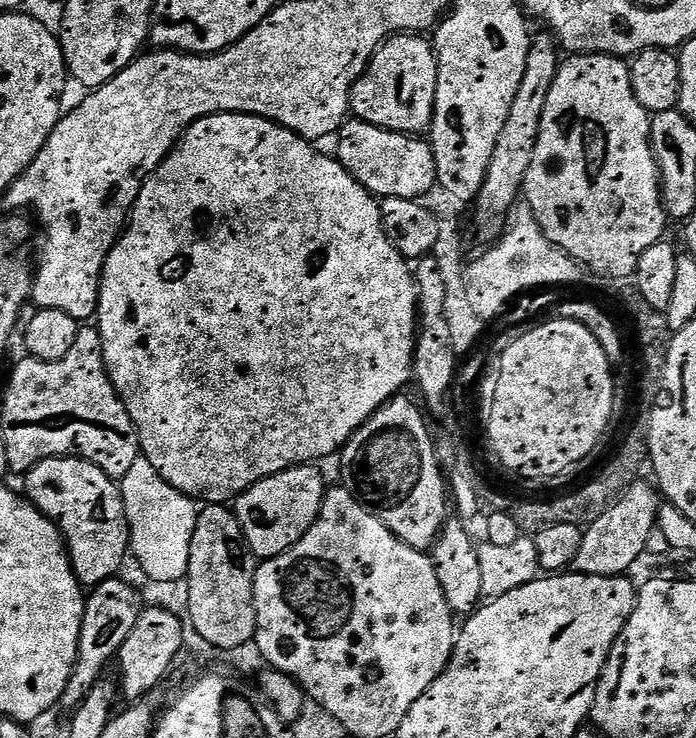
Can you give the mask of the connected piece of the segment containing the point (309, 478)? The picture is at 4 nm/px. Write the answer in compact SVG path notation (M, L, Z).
M298 464L282 470L262 482L250 486L235 501L234 511L244 535L244 542L248 546L249 553L257 561L273 560L278 554L290 550L306 534L306 530L310 530L310 526L314 526L326 491L324 476L316 468L319 467L312 464Z

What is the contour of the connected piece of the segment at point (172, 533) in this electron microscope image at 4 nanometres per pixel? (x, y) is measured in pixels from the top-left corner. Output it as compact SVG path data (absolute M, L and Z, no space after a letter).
M142 454L134 462L134 466L126 470L126 474L118 482L118 487L128 519L130 552L133 557L136 555L141 570L156 584L172 584L175 580L183 581L188 575L190 542L194 538L194 526L198 515L197 501L191 496L174 490L174 486L170 486L170 482L166 482L166 478L162 478L162 474L158 474L158 470L154 470L154 466L150 466L150 462Z

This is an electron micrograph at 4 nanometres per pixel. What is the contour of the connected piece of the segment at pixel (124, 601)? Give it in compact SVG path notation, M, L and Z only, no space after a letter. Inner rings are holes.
M120 579L104 580L87 593L84 617L78 634L78 654L74 670L70 674L70 682L66 682L66 690L59 702L61 709L74 710L86 699L92 687L105 675L104 667L111 660L113 663L122 642L126 642L130 630L134 630L134 622L138 622L142 611L140 596L126 581Z

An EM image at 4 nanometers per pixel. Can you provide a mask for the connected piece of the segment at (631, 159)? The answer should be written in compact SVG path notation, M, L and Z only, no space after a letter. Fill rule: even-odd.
M572 54L561 63L558 74L554 78L554 86L550 86L550 98L546 98L546 110L542 114L542 126L538 134L538 142L534 146L534 158L526 170L526 178L522 189L523 199L534 210L535 227L544 231L544 240L558 246L562 252L571 256L577 264L597 272L600 276L609 276L612 280L624 280L635 277L638 258L650 250L658 241L665 239L670 217L664 208L664 200L660 196L660 171L652 153L650 130L652 116L634 98L634 86L630 82L629 65L618 56L601 56L599 54Z

